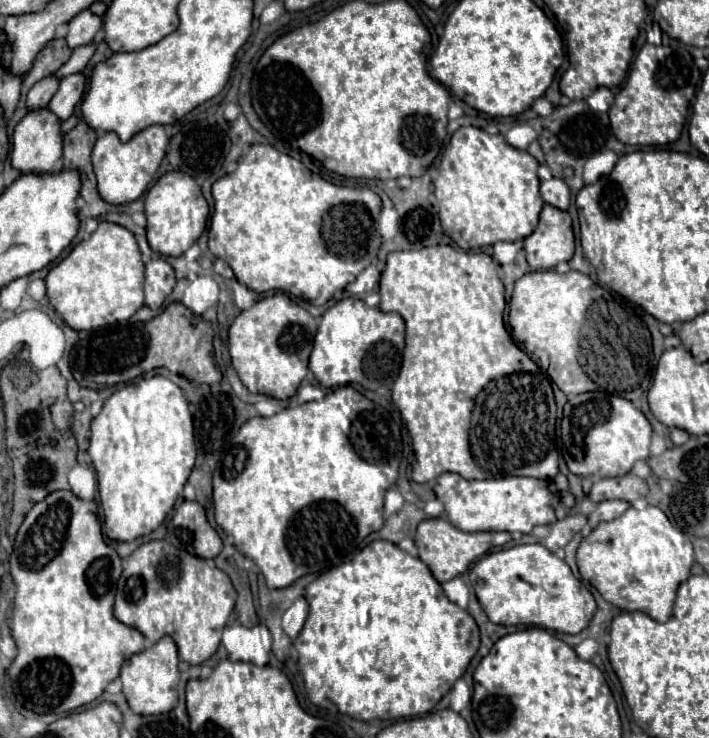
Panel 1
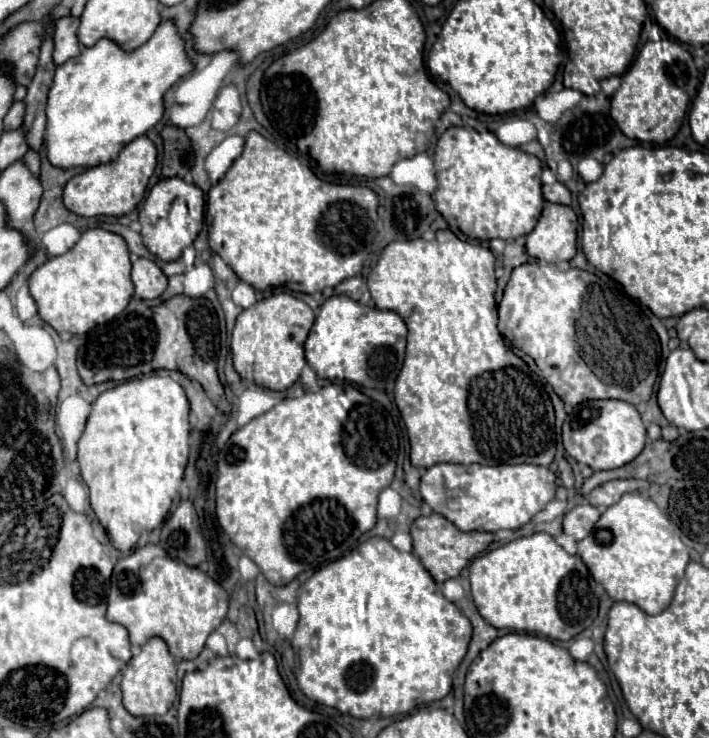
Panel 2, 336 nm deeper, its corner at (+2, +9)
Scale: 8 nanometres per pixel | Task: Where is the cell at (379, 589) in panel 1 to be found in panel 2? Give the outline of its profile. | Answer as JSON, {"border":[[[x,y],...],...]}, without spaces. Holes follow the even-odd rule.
{"border":[[[370,538],[366,542],[362,542],[358,548],[354,548],[350,554],[330,562],[328,566],[323,566],[314,572],[298,590],[298,610],[300,610],[300,620],[292,638],[292,648],[296,650],[298,656],[298,664],[296,664],[296,680],[300,690],[304,692],[304,696],[308,696],[310,700],[336,708],[342,714],[348,714],[352,718],[372,718],[380,716],[380,718],[388,718],[388,716],[396,716],[396,714],[408,714],[410,710],[418,708],[420,704],[430,704],[436,700],[442,700],[450,690],[452,690],[452,674],[458,668],[458,664],[462,662],[468,644],[470,644],[470,636],[472,636],[472,626],[470,620],[450,602],[444,598],[444,594],[440,592],[440,588],[436,586],[436,582],[432,580],[432,576],[426,572],[426,568],[422,566],[422,562],[414,556],[414,554],[406,554],[396,550],[390,540],[384,538]]]}

